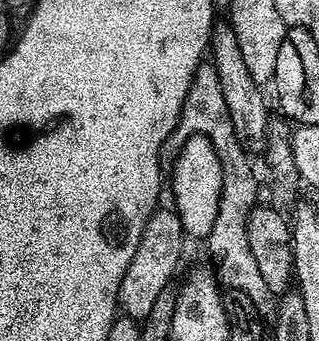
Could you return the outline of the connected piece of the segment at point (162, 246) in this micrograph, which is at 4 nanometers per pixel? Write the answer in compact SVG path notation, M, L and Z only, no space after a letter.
M158 209L147 221L143 229L143 237L135 249L135 257L131 257L131 265L127 265L127 273L123 273L123 281L119 285L117 302L120 310L128 318L143 321L151 313L155 301L159 301L159 293L170 286L173 274L177 271L177 262L181 259L181 239L183 232L176 210Z

